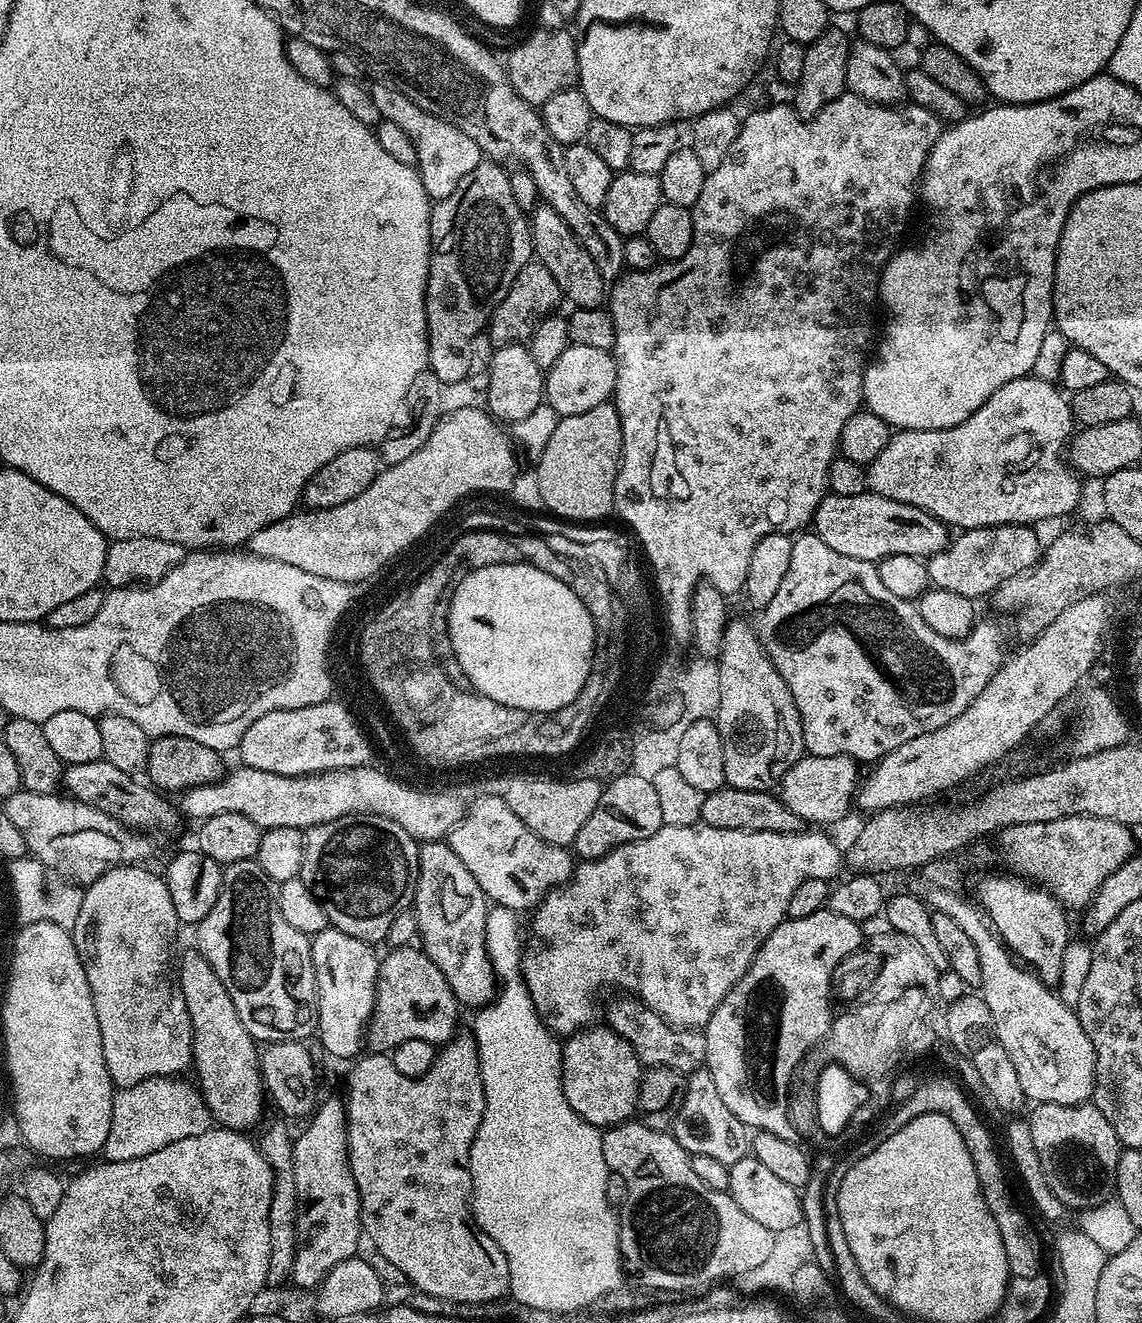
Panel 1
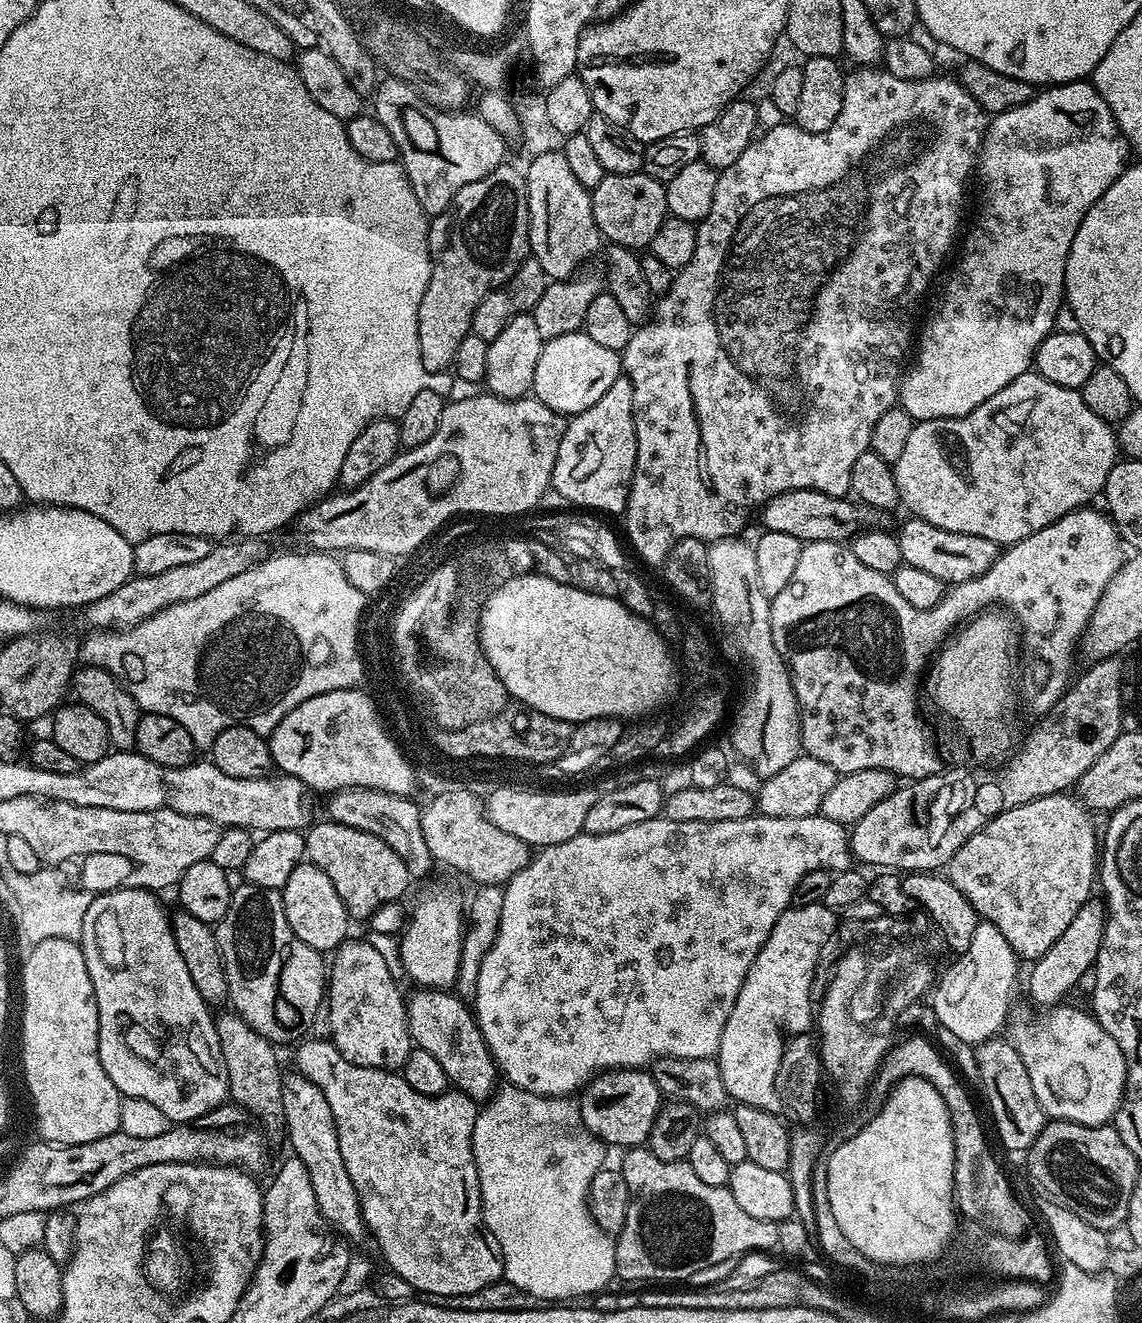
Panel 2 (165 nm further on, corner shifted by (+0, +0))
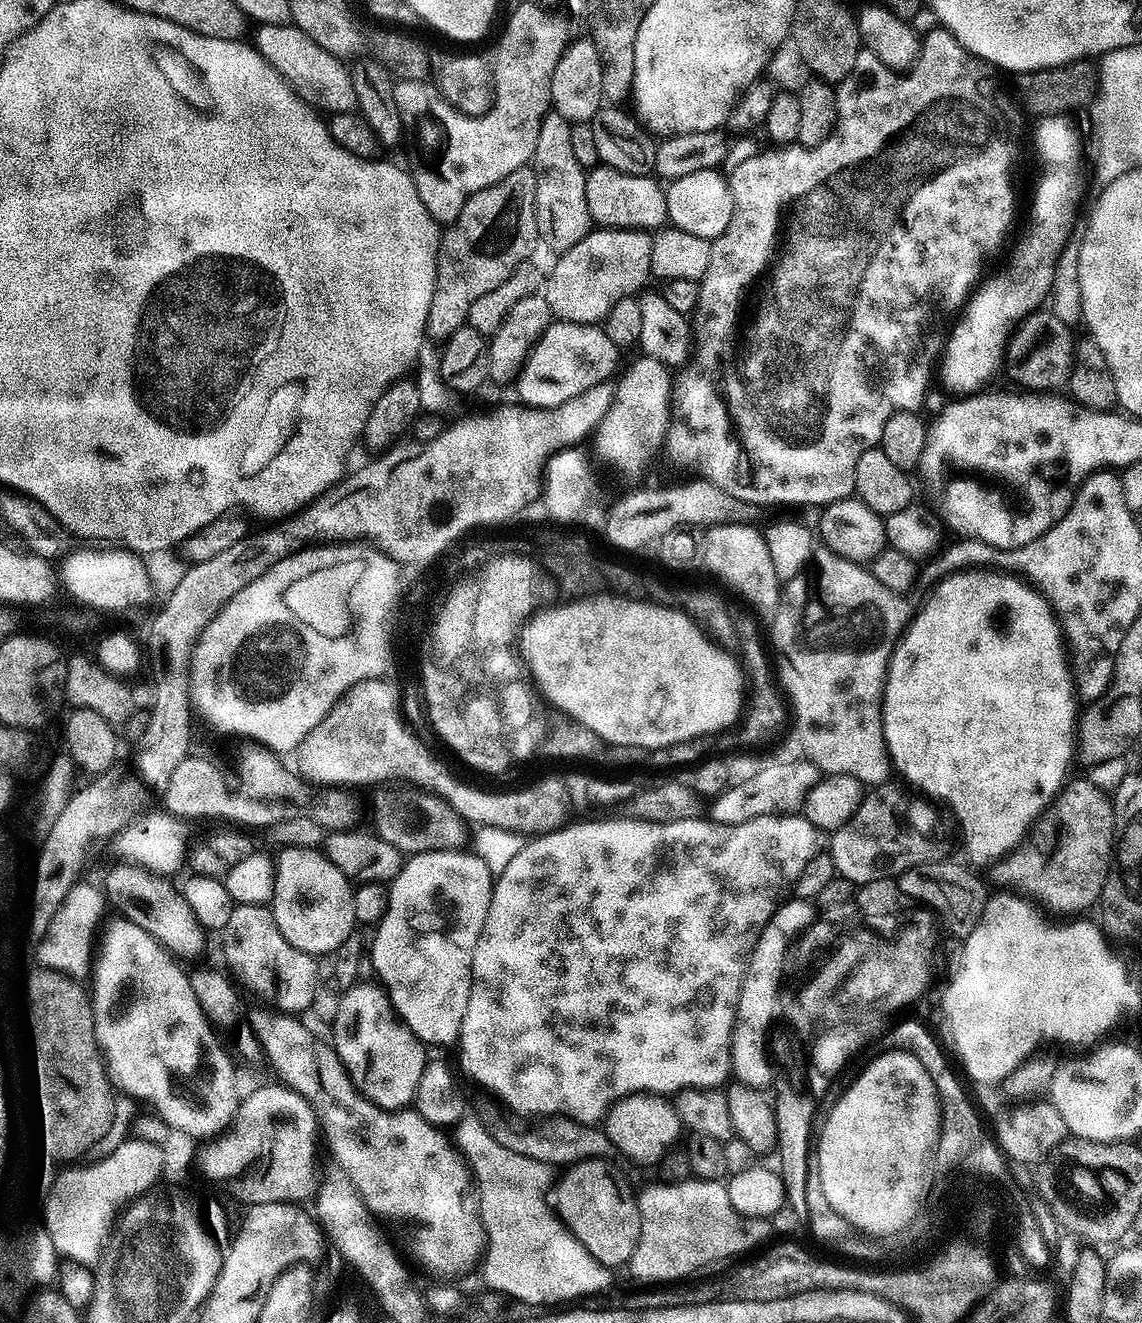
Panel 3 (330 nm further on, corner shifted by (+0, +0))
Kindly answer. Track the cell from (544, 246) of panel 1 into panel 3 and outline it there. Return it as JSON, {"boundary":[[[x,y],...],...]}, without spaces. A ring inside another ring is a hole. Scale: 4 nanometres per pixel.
{"boundary":[[[550,112],[543,118],[538,132],[538,140],[535,142],[534,154],[530,161],[530,167],[535,174],[535,222],[539,243],[552,251],[552,254],[565,252],[592,230],[589,206],[586,204],[584,169],[574,157],[570,143],[571,123],[560,115]]]}

